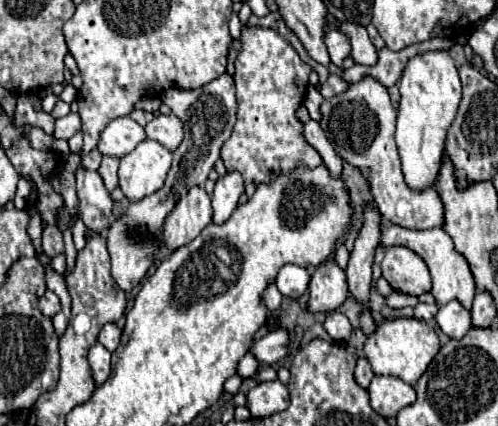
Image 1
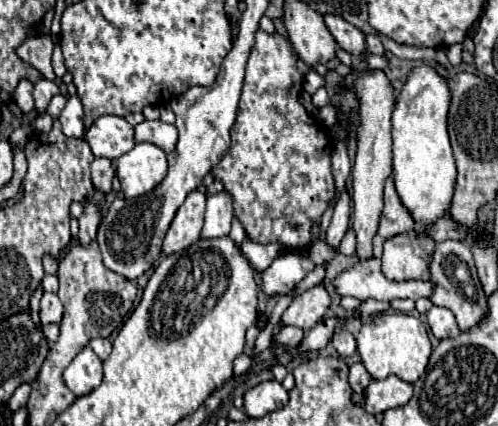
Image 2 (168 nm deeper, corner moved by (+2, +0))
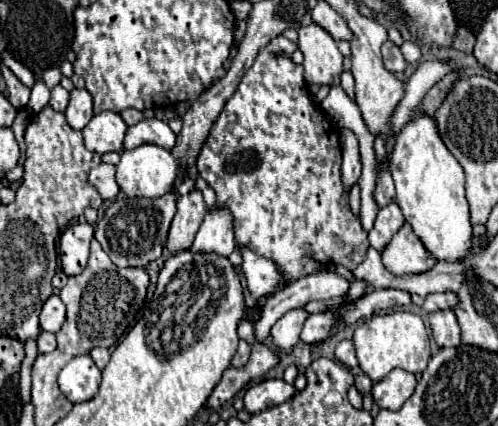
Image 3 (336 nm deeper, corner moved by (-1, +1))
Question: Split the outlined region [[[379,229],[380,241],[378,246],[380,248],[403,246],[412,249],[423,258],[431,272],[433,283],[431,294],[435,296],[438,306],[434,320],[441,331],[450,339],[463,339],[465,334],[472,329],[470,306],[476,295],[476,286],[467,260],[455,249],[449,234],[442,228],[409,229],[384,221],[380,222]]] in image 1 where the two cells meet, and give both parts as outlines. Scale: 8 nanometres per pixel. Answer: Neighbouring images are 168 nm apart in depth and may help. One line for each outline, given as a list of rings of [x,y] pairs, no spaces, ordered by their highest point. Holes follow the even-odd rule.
[[[380,222],[380,248],[403,246],[412,249],[423,258],[427,268],[431,272],[433,286],[431,294],[435,296],[437,306],[445,305],[451,300],[460,301],[470,310],[470,306],[476,295],[475,280],[472,276],[469,264],[463,255],[455,249],[449,234],[442,228],[427,230],[409,229],[390,222]]]
[[[456,300],[438,306],[434,320],[450,339],[463,339],[465,334],[472,329],[470,310]]]

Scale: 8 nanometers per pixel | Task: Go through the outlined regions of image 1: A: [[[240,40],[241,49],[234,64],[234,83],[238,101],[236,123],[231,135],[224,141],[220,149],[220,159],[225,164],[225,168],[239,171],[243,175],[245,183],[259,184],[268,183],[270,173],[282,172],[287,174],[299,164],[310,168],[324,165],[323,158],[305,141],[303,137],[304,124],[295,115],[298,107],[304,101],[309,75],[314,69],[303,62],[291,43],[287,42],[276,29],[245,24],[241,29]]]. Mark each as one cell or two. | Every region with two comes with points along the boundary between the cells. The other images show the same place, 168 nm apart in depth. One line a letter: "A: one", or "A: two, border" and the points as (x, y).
A: one

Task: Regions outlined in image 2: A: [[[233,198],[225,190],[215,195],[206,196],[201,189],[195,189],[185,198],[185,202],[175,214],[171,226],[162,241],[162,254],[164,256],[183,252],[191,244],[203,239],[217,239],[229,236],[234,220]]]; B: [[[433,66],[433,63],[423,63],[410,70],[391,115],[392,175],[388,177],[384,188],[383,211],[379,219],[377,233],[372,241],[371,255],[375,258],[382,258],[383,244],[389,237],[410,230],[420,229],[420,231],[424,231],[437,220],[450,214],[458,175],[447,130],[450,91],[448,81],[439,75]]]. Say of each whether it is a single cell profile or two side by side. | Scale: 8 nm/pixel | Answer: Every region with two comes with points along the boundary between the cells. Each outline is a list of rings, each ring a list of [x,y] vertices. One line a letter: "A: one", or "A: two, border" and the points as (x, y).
A: two, border (207, 196), (203, 223), (200, 230), (201, 237)
B: two, border (391, 175), (398, 199), (410, 214), (417, 228)

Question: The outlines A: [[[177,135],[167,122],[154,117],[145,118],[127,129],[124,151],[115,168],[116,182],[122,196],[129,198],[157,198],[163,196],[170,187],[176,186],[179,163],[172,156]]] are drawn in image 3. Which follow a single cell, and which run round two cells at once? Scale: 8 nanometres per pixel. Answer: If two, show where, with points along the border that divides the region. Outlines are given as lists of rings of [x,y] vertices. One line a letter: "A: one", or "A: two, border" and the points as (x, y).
A: two, border (124, 149), (136, 147), (142, 143), (155, 143), (170, 151)

